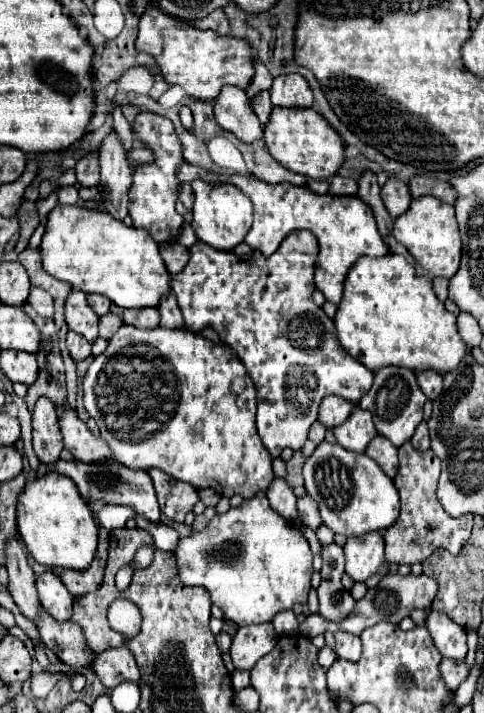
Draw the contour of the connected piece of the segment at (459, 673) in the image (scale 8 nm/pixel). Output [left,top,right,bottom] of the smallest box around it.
[440,659,468,691]

